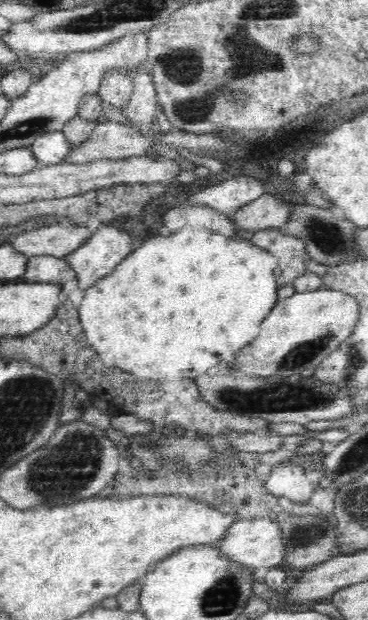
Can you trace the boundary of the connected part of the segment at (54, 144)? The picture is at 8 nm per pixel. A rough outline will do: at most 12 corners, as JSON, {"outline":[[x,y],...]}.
{"outline":[[63,130],[37,136],[31,148],[41,165],[60,164],[71,145]]}

